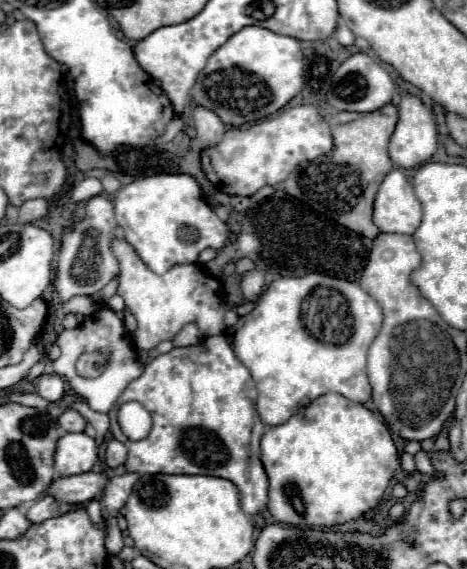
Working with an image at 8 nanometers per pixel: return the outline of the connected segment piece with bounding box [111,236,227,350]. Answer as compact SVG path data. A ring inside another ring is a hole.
M113 238L113 254L119 260L119 288L117 294L125 300L127 310L137 318L137 330L133 332L135 346L141 350L153 350L163 340L173 340L173 336L189 322L197 322L203 336L221 334L225 324L221 322L227 304L223 300L223 288L215 278L209 278L197 264L173 266L165 274L155 274L137 256L137 250L123 238Z

